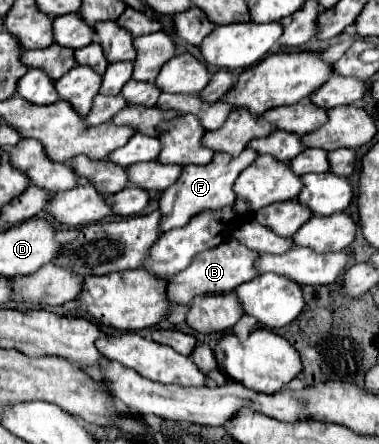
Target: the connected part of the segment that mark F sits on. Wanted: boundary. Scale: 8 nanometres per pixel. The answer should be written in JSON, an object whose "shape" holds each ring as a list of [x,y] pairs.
{"shape":[[[244,150],[240,156],[230,158],[228,154],[214,154],[212,162],[204,166],[182,166],[182,174],[168,190],[164,190],[158,198],[158,210],[160,210],[160,232],[168,232],[180,226],[186,226],[196,214],[204,210],[220,210],[224,206],[232,206],[236,200],[236,194],[232,190],[234,180],[238,174],[252,164],[256,158],[254,150]]]}

